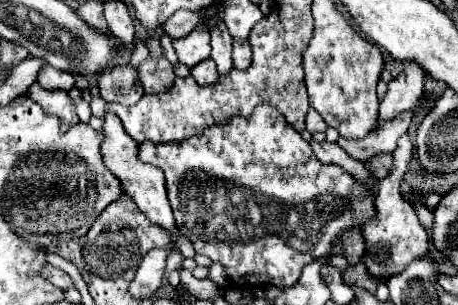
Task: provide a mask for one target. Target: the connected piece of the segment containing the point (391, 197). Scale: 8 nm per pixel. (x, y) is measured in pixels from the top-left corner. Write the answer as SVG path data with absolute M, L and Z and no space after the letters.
M407 134L401 136L401 140L398 140L397 147L392 152L395 169L391 172L391 176L379 180L377 198L375 198L375 216L367 220L367 224L363 226L363 238L365 238L363 264L367 266L367 272L377 278L385 278L385 276L389 278L393 274L399 274L411 264L413 258L427 254L429 234L419 224L413 206L407 200L403 200L399 192L399 182L402 181L414 152L415 145L411 138Z

